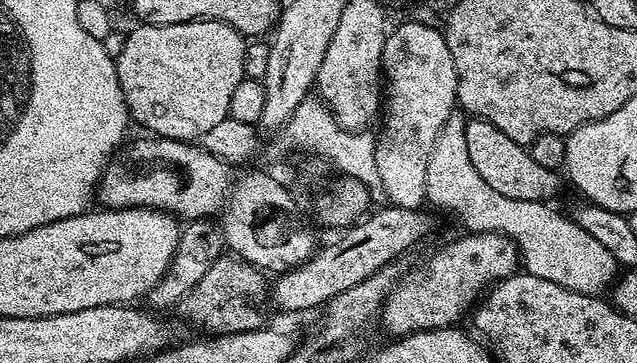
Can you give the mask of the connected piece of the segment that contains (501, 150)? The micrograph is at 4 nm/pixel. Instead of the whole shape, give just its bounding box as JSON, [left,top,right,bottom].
[465,119,560,202]

